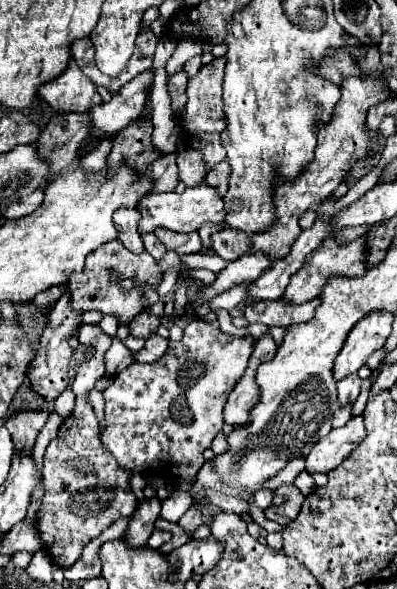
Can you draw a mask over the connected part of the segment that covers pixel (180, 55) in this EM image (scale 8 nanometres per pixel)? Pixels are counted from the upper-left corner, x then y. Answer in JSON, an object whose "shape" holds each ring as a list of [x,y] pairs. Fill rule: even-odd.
{"shape":[[[182,39],[178,42],[171,58],[167,61],[166,72],[167,75],[174,74],[183,70],[184,65],[191,58],[201,55],[203,53],[202,43],[197,41],[191,41],[191,39]]]}

